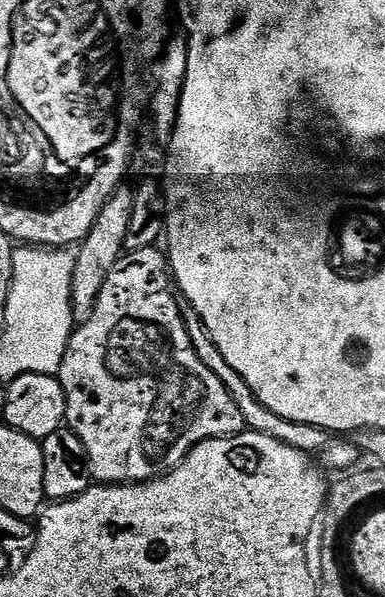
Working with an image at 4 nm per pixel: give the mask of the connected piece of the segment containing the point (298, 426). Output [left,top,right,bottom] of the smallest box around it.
[182,306,335,455]

